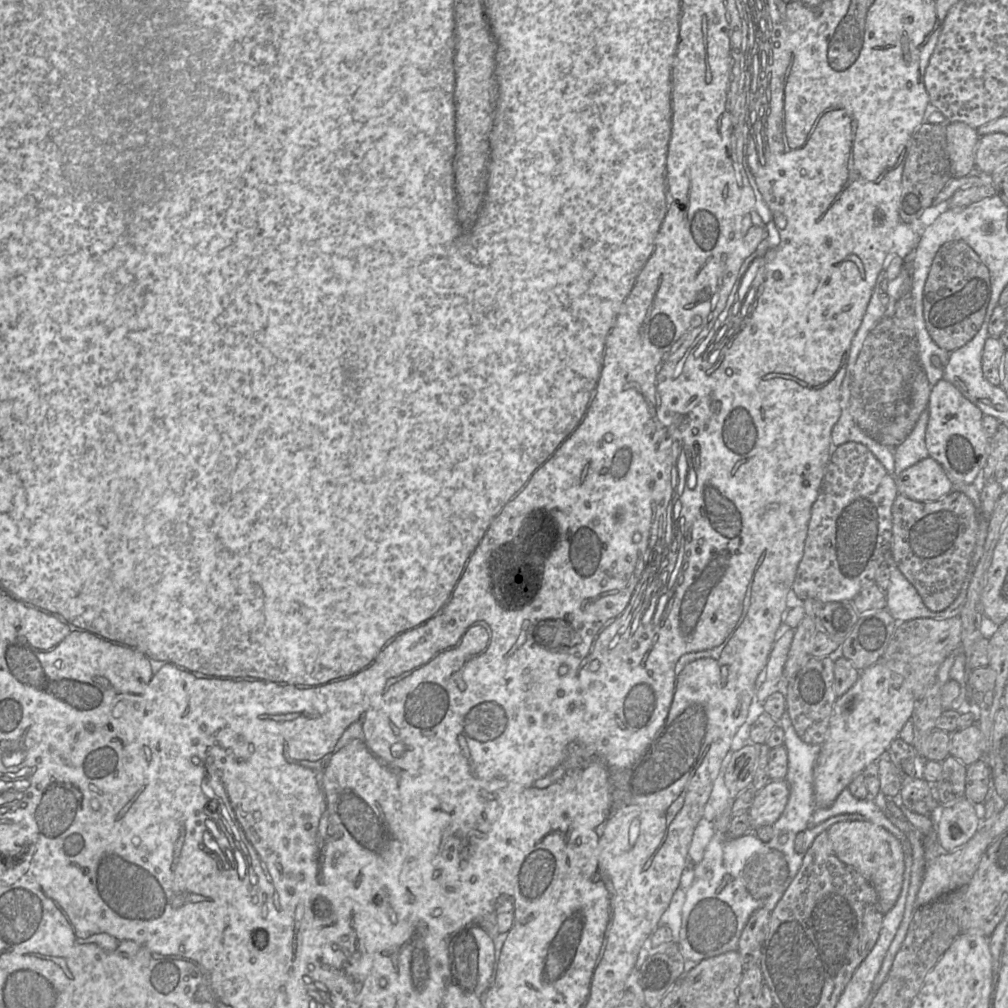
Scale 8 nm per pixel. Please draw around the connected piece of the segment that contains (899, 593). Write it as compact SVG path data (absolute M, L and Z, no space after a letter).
M894 560L889 565L890 584L885 591L887 606L886 610L899 623L921 618L921 616L936 616L941 620L958 616L961 606L957 598L946 609L940 612L929 610L923 603L915 587L905 578L896 567Z

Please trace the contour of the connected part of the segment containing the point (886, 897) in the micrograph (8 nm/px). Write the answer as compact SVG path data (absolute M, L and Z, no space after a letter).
M867 820L837 822L827 833L836 856L860 872L876 889L880 910L886 914L902 891L905 861L901 842L885 828Z

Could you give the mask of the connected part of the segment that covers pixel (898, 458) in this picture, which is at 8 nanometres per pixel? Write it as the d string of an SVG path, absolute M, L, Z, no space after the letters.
M923 411L912 431L909 433L906 439L894 450L894 477L898 476L905 469L929 457L925 443L928 418L928 411Z

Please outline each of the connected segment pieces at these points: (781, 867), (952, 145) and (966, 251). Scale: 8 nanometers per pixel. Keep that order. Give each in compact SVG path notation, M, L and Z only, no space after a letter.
M772 849L748 859L742 871L742 878L752 897L766 899L784 883L788 874L785 855Z
M965 123L946 124L946 150L950 160L952 178L968 175L975 168L975 150L979 135Z
M961 240L949 241L937 251L923 291L923 313L927 331L942 349L952 352L968 343L981 328L991 298L987 266Z

